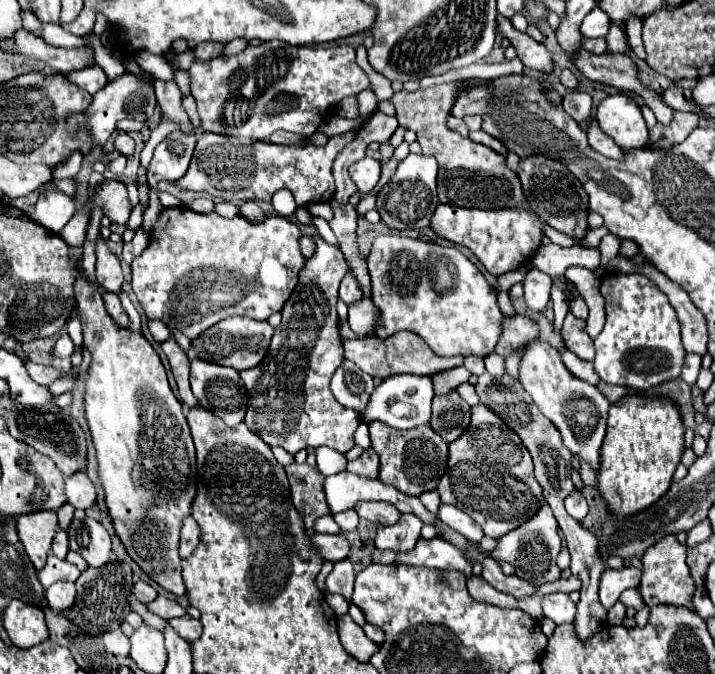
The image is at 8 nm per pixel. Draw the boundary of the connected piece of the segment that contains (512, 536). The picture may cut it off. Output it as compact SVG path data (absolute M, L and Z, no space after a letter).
M544 504L540 508L540 512L530 518L524 526L508 532L504 538L498 540L498 546L492 552L486 552L480 548L480 544L476 544L476 550L484 556L494 558L496 562L510 562L516 568L516 576L530 582L532 586L542 586L546 582L554 582L560 578L560 568L556 566L556 556L560 552L562 544L558 538L558 522L552 514L552 510L548 508L548 504Z

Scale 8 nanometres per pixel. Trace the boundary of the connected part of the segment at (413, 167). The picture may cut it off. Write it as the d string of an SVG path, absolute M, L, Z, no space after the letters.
M408 154L400 162L396 174L378 194L376 210L380 212L382 222L386 222L390 228L396 228L396 230L406 230L406 228L420 230L430 226L430 218L438 206L436 174L438 174L436 158L424 156L424 154Z

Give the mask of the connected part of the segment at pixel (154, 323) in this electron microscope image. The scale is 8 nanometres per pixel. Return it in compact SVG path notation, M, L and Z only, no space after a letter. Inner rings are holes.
M150 320L148 322L148 330L150 330L150 334L154 336L156 342L164 342L170 336L168 326L164 326L164 322L160 322L160 320Z

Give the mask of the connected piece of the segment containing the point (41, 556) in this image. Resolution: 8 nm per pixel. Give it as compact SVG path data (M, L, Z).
M40 510L18 516L18 536L36 570L42 570L58 528L56 512Z

